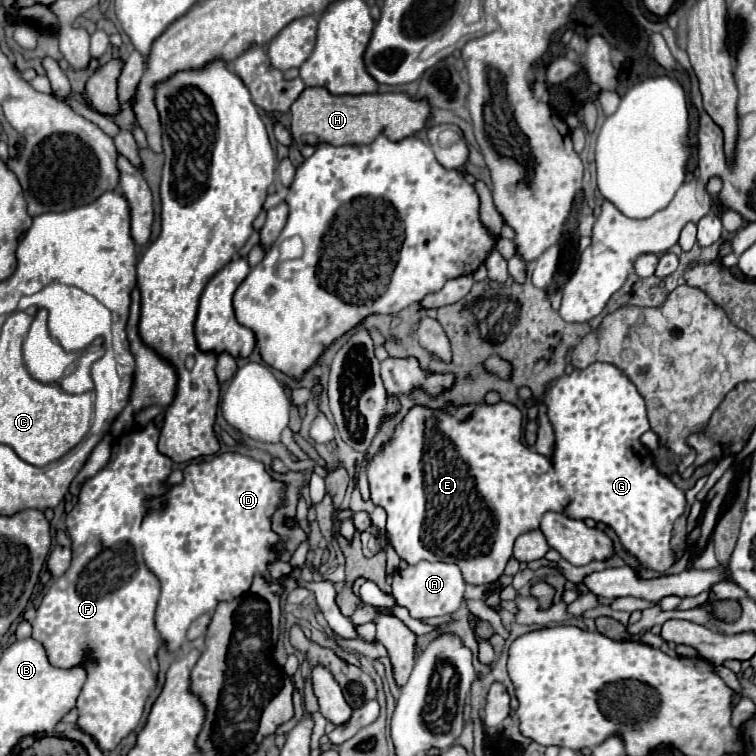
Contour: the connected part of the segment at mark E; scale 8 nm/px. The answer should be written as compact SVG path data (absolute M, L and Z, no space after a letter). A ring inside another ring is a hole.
M507 402L493 406L471 404L443 412L415 406L395 428L393 440L373 458L367 476L371 500L387 510L387 534L399 558L407 564L421 560L453 562L461 568L467 584L495 582L513 556L517 536L539 528L545 512L563 512L569 504L569 498L555 478L551 460L521 442L521 412ZM469 408L477 408L477 412L473 412L473 420L465 424L461 416L465 416Z

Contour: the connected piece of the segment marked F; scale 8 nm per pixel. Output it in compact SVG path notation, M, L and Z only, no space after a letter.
M147 424L143 430L137 430L121 440L115 440L113 446L111 446L111 458L109 458L109 464L97 472L93 478L85 480L85 484L81 486L81 492L79 492L79 498L77 498L77 504L73 506L73 510L67 514L67 532L71 536L71 550L73 550L73 560L71 560L71 566L67 568L67 572L57 578L51 588L47 590L47 594L43 596L39 608L37 608L37 616L35 620L31 622L33 626L33 638L39 640L47 652L47 658L53 666L57 668L75 668L75 666L83 666L87 670L87 680L83 684L83 690L77 698L77 710L79 710L79 718L77 718L77 728L85 734L89 734L95 744L103 750L103 752L111 752L119 746L119 742L129 736L131 732L137 730L139 722L141 722L141 716L143 716L143 710L145 710L145 702L147 698L151 696L151 692L155 690L157 686L157 672L159 672L159 662L157 662L157 650L161 648L161 636L155 628L155 606L157 606L157 600L159 600L159 580L157 576L145 566L143 562L143 554L141 554L141 548L137 548L137 532L139 532L139 526L141 526L141 516L145 512L145 498L149 496L159 496L161 492L165 492L165 480L167 476L171 474L171 464L173 460L163 456L159 450L157 450L157 440L159 440L159 430L155 428L155 424Z

